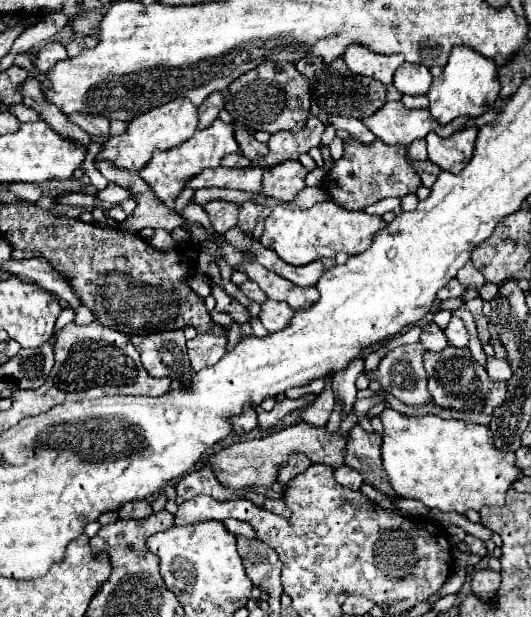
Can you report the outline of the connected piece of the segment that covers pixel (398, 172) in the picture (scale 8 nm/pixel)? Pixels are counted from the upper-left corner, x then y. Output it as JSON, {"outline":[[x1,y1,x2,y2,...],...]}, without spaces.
{"outline":[[349,139,343,157,333,163,333,169,323,179,325,191,339,207,347,211,361,211,367,205,385,197,403,197,407,193,415,193,419,185,421,177,405,159,405,147,385,145,381,139,375,139,375,143,371,145,363,145,357,139]]}

